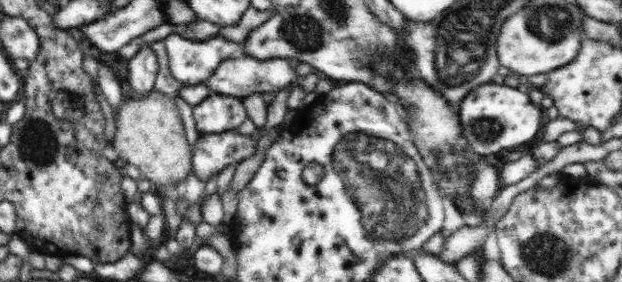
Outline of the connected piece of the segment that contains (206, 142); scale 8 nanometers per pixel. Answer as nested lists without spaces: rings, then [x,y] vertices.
[[[235,130],[217,134],[199,134],[192,149],[193,171],[207,183],[213,175],[228,171],[227,165],[241,163],[254,151],[256,142],[249,136],[241,136]]]

